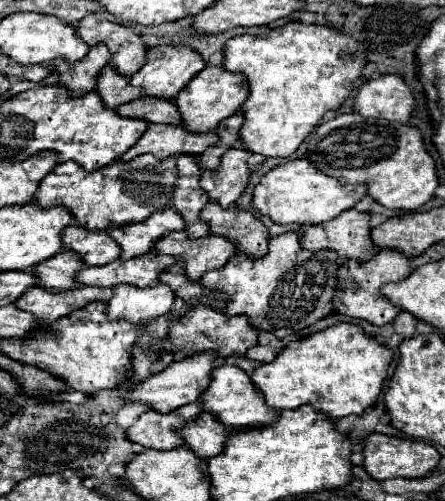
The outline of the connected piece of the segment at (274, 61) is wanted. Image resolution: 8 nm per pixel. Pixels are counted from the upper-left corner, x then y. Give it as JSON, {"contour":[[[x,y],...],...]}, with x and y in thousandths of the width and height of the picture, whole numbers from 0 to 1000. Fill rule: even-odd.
{"contour":[[[654,42],[636,54],[596,58],[582,70],[537,70],[506,86],[506,122],[510,142],[542,142],[560,158],[560,194],[546,210],[551,250],[542,253],[542,277],[555,297],[600,313],[649,313],[685,281],[685,273],[712,257],[735,222],[757,222],[793,178],[793,166],[816,150],[825,130],[820,90],[793,78],[762,58],[730,50],[681,50],[676,42]]]}

